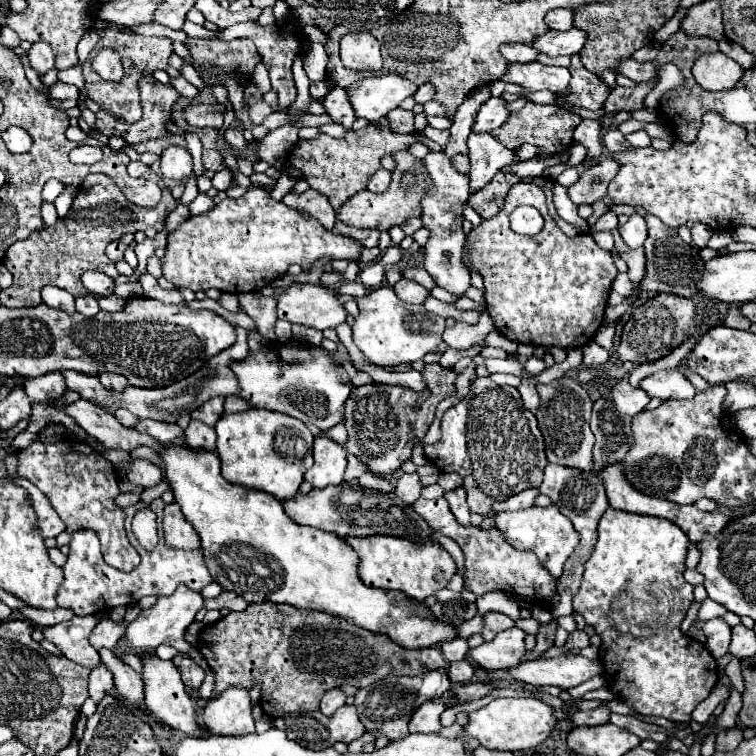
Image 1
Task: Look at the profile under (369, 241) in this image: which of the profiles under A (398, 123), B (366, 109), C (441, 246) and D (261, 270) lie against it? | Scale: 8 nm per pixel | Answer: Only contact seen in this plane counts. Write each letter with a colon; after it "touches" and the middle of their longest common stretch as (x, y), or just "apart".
A: apart
B: apart
C: apart
D: touches (349, 238)

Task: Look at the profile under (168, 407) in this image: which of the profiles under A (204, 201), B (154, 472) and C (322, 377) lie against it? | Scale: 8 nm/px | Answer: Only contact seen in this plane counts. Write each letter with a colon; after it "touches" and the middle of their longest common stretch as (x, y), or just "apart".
A: apart
B: apart
C: touches (233, 371)

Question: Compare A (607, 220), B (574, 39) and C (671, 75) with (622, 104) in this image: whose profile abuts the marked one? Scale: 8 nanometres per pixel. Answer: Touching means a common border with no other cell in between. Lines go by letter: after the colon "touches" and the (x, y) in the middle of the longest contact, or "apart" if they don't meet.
A: apart
B: apart
C: touches (649, 92)

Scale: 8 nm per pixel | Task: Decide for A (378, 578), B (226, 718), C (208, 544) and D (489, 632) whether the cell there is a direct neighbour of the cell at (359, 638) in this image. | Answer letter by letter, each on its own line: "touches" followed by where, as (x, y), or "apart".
A: apart
B: touches (229, 687)
C: touches (348, 621)
D: apart

